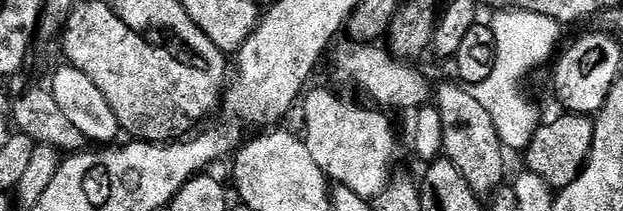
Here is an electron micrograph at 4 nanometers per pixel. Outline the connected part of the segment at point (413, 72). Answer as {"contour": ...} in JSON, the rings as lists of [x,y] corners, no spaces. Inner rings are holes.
{"contour":[[[345,42],[339,43],[334,52],[334,80],[338,84],[355,84],[367,92],[373,103],[379,109],[411,108],[417,110],[423,105],[429,105],[432,100],[432,84],[418,68],[410,68],[409,63],[403,62],[391,54],[385,47],[374,42]],[[382,47],[382,48],[378,48]],[[378,104],[379,105],[378,105]]]}

